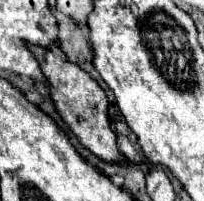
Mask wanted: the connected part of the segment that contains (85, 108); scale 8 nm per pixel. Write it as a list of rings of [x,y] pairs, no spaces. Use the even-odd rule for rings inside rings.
[[[35,45],[35,47],[31,47],[31,51],[37,57],[43,75],[49,79],[49,85],[51,85],[49,91],[51,91],[51,99],[55,103],[57,113],[71,127],[71,131],[77,135],[79,143],[105,163],[127,165],[127,159],[123,157],[123,153],[117,145],[117,135],[115,135],[115,131],[111,129],[111,123],[109,123],[109,115],[107,115],[109,101],[107,101],[105,91],[83,69],[79,69],[71,61],[61,59],[51,49]]]

